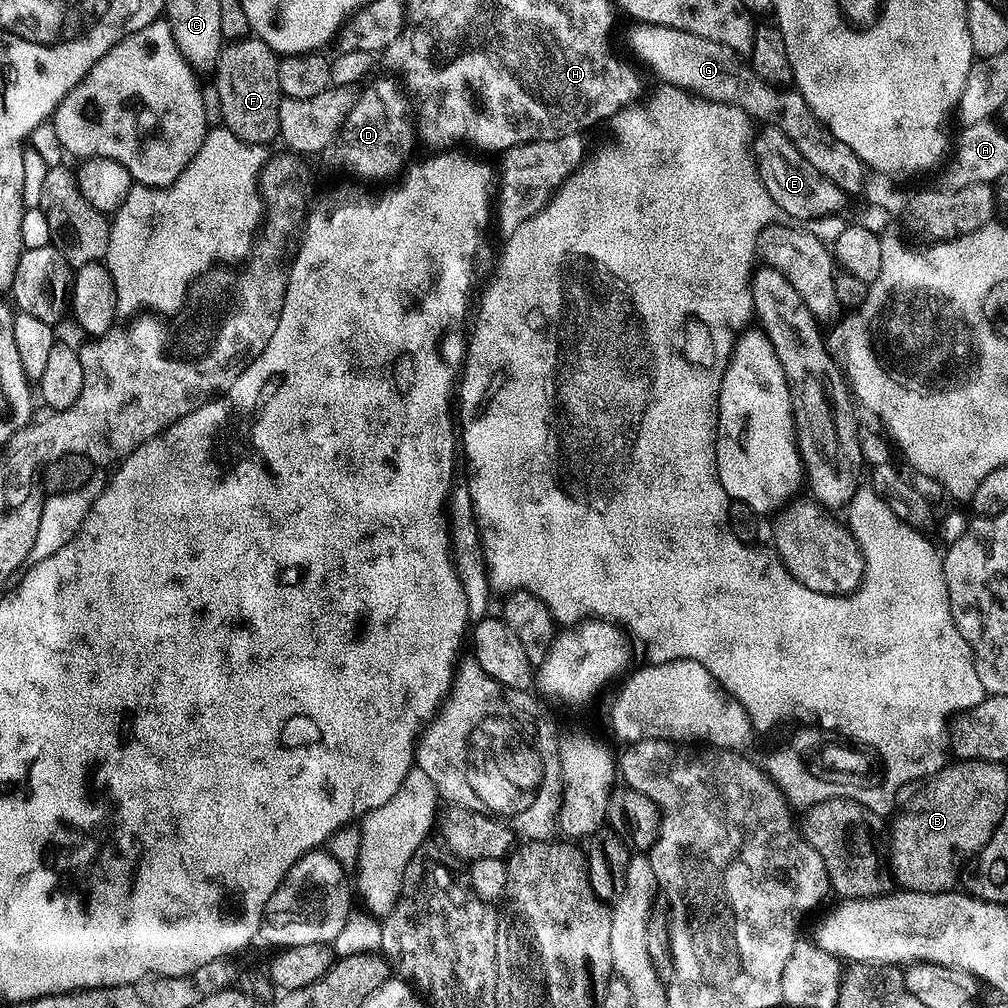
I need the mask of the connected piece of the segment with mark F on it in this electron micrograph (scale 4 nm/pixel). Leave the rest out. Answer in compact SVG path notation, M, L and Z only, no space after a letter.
M249 34L247 36L241 37L239 40L227 41L221 47L220 57L216 60L216 67L214 69L214 75L216 75L216 100L220 103L220 116L222 119L223 127L228 128L232 131L234 135L237 136L242 142L247 144L263 144L265 146L271 145L271 140L274 141L279 137L280 127L278 126L278 106L280 105L282 99L282 93L280 87L278 86L278 66L280 65L278 59L278 53L275 52L270 46L266 46L266 42L262 42L254 34Z

